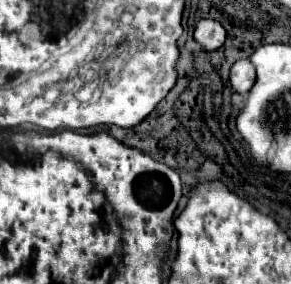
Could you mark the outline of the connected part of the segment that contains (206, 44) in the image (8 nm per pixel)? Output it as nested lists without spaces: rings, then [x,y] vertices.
[[[199,19],[193,37],[203,51],[213,53],[221,49],[221,45],[225,43],[225,29],[215,19]]]

